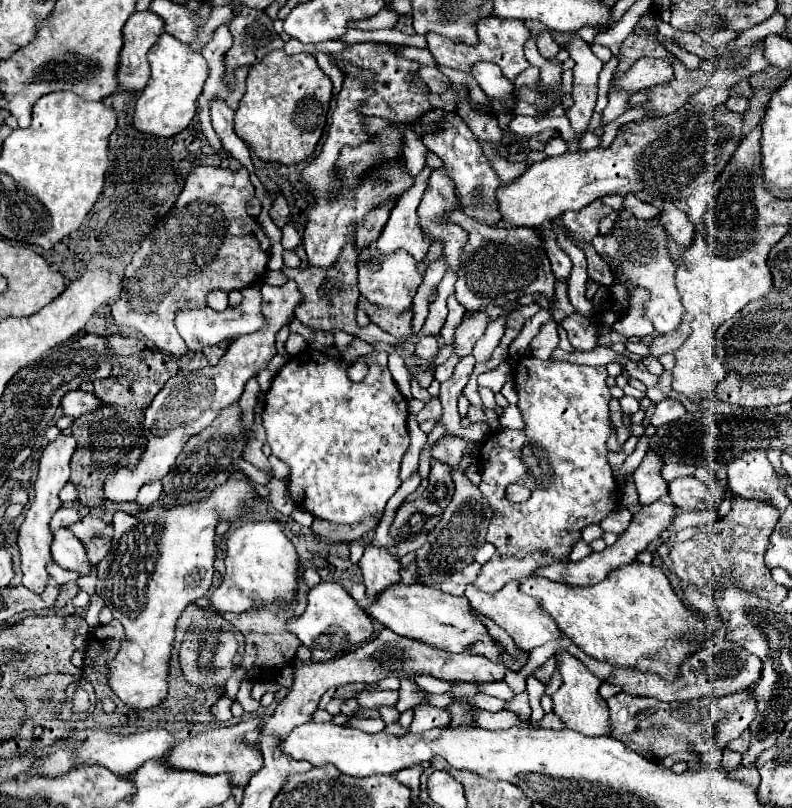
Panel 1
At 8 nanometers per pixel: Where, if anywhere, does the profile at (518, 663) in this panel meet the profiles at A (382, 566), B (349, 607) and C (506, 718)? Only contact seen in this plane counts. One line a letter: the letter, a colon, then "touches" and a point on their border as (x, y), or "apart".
A: touches (383, 591)
B: touches (369, 615)
C: apart

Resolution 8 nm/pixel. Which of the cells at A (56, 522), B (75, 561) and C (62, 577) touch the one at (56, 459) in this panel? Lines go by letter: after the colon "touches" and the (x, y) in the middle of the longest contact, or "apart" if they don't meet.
A: touches (51, 518)
B: touches (51, 544)
C: touches (46, 567)

